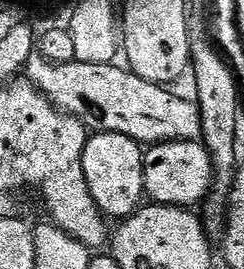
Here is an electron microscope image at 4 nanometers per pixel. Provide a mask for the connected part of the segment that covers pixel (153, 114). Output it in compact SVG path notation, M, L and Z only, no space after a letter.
M33 53L27 59L25 77L47 100L85 124L88 132L121 133L140 145L169 143L185 139L198 140L203 122L198 102L174 95L174 90L137 77L126 66L112 66L111 79L103 79L104 68L79 62L57 64L45 56Z

